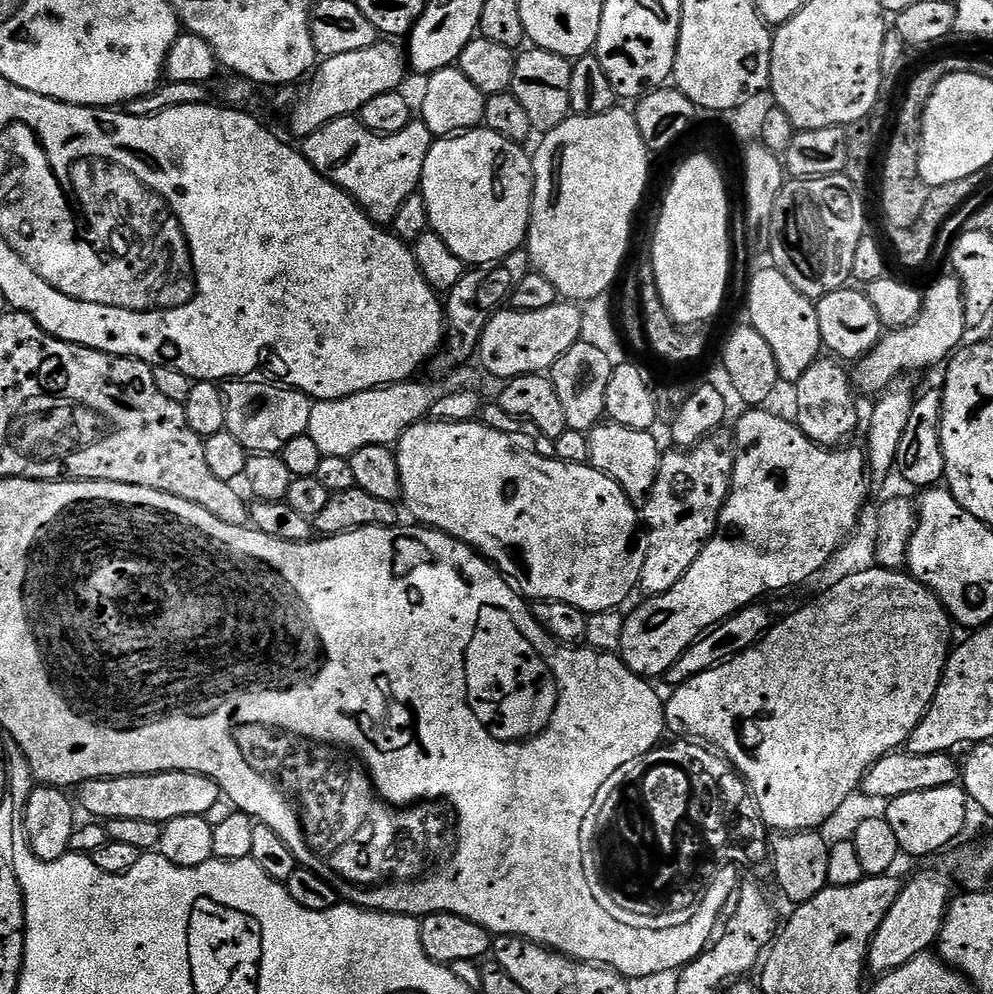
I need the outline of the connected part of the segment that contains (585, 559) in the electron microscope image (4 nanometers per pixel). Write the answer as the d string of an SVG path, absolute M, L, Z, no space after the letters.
M425 419L423 422L410 426L401 434L394 445L398 474L400 475L400 494L402 504L408 507L408 512L413 516L417 525L426 528L436 528L447 536L452 536L464 544L470 545L481 556L492 561L500 573L514 585L517 592L529 601L557 600L558 602L570 602L570 606L578 606L586 614L593 612L610 612L619 609L620 604L628 600L628 595L634 593L640 586L642 574L642 562L644 550L642 547L642 520L638 515L637 505L622 490L614 478L610 478L605 472L599 472L587 464L567 464L551 456L542 456L539 451L529 450L527 447L519 448L513 437L502 434L498 430L488 428L483 422L442 422L441 420Z

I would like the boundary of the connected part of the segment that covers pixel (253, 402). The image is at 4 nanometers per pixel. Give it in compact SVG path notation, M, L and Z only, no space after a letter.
M237 378L234 380L227 381L223 385L222 391L224 394L224 405L226 406L226 422L224 427L227 432L234 434L234 438L238 438L238 442L242 442L244 449L250 454L278 454L286 446L286 442L290 442L290 438L298 438L299 436L305 435L310 426L310 410L313 406L313 399L307 396L305 392L300 392L296 388L290 388L287 386L281 386L276 382L268 382L272 384L255 384L255 379L252 378Z

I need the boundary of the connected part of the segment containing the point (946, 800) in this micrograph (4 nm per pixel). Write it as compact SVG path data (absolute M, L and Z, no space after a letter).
M951 784L945 788L902 794L887 801L886 808L886 819L890 822L890 830L894 830L898 837L901 853L905 857L932 856L935 852L943 853L947 844L955 845L961 839L959 836L963 834L964 823L968 820L970 801L963 787Z

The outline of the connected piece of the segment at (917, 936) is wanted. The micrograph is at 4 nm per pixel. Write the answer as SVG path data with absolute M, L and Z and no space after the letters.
M924 872L901 887L898 898L890 906L886 918L882 918L882 926L878 926L868 947L867 967L871 971L873 968L876 974L893 972L898 966L906 966L910 958L925 955L931 949L928 947L931 944L933 947L939 941L944 914L950 903L949 881L943 875L940 876Z

